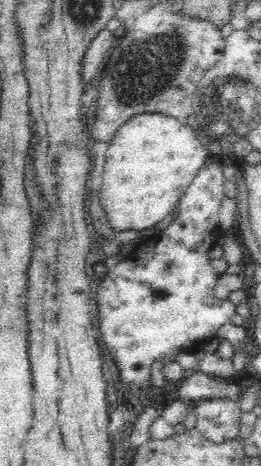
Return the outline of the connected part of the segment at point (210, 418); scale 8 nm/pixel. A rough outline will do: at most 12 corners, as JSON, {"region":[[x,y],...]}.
{"region":[[203,399],[195,428],[223,444],[240,437],[241,414],[232,399]]}

